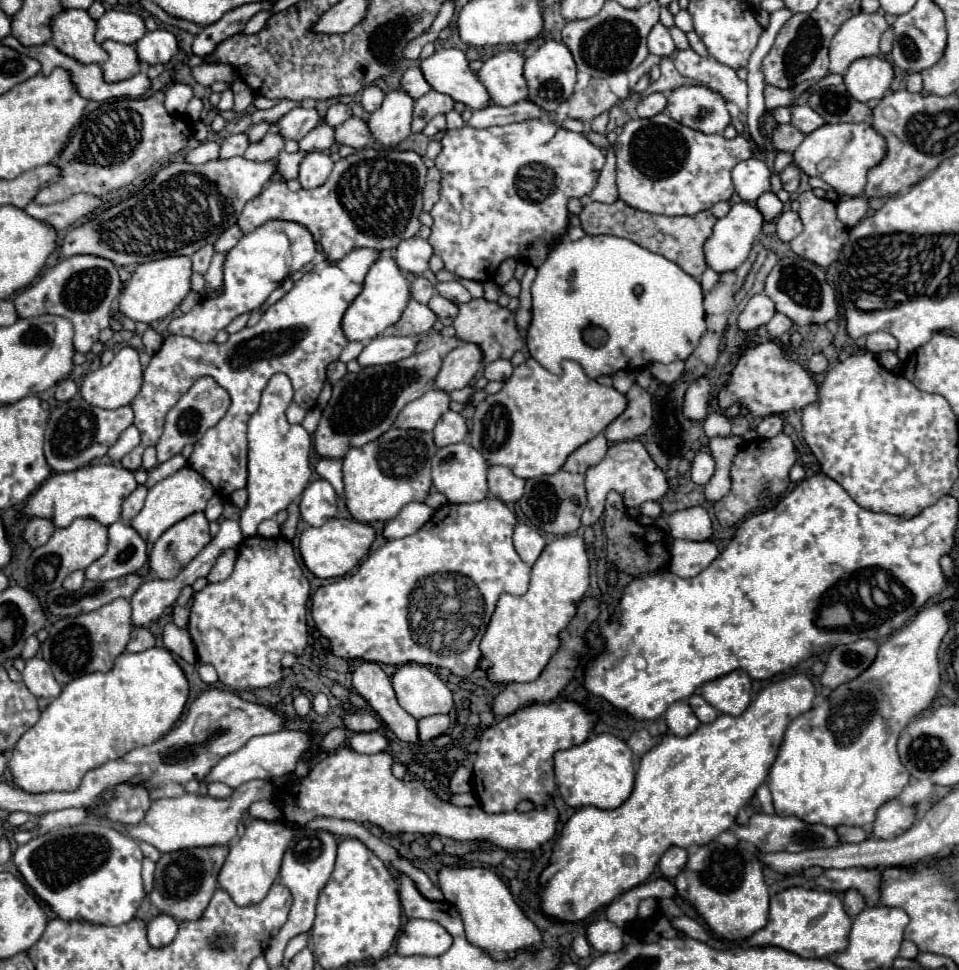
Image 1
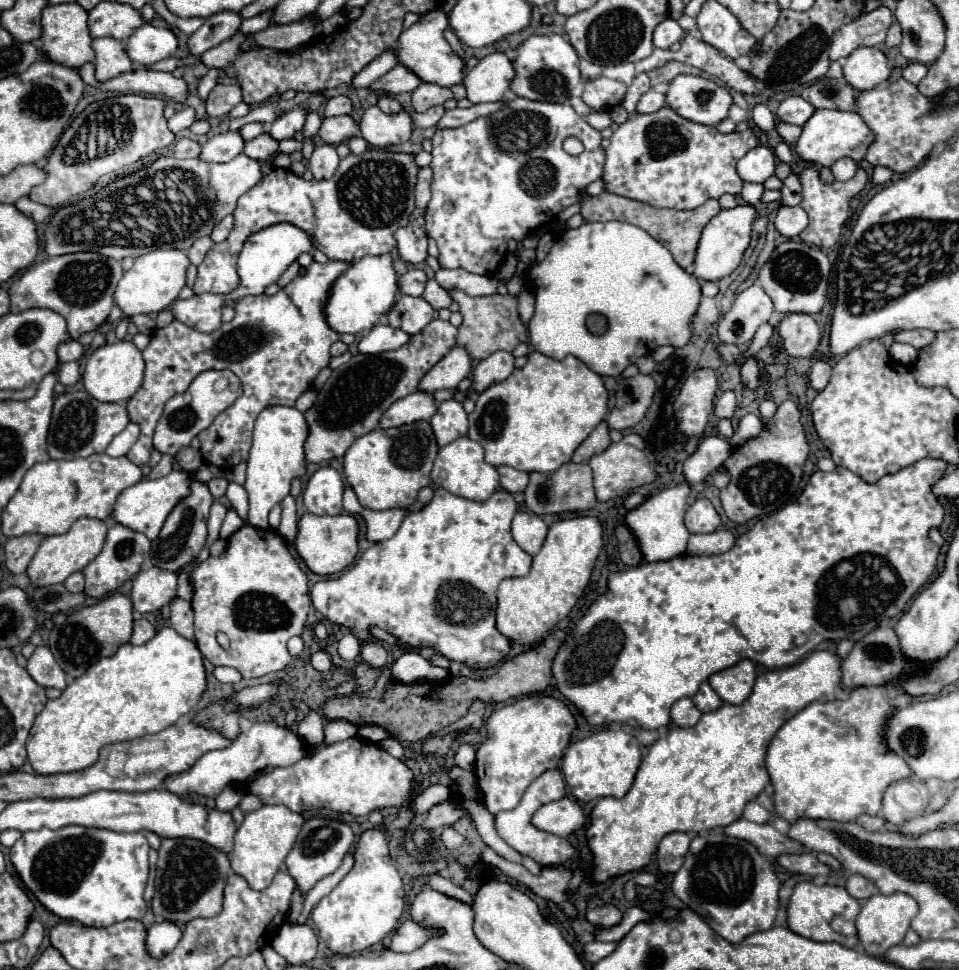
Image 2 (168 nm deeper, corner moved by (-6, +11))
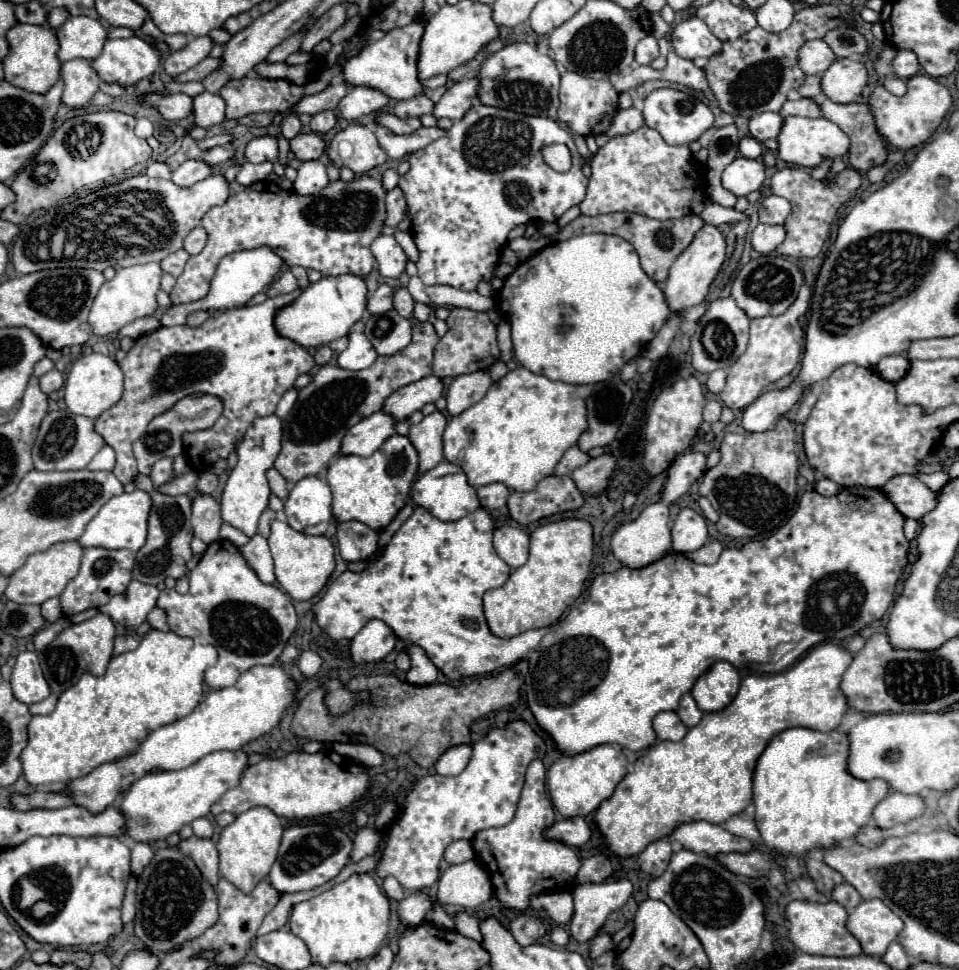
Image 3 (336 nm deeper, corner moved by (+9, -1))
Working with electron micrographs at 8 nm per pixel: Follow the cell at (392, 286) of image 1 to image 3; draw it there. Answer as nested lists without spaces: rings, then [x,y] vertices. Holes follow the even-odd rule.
[[[356,274],[326,276],[310,284],[290,306],[282,308],[276,314],[276,330],[286,338],[296,340],[304,348],[324,346],[350,334],[350,328],[366,312],[366,302],[368,302],[368,288],[364,278]]]

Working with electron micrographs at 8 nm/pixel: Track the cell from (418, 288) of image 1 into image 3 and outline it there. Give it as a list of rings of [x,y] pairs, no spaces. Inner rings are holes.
[[[380,284],[378,290],[376,290],[376,292],[370,296],[370,300],[368,300],[368,310],[370,310],[372,314],[388,312],[388,310],[394,308],[392,300],[394,300],[394,288],[388,286],[388,284]]]

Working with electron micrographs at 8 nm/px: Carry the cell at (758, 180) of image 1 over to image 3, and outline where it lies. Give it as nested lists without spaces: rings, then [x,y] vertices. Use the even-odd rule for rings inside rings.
[[[736,158],[722,172],[722,186],[736,196],[746,196],[758,190],[764,182],[764,164],[752,158]]]

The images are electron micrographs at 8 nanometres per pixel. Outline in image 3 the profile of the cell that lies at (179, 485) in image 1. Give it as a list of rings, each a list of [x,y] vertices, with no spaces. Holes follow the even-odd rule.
[[[136,488],[130,494],[124,492],[120,496],[114,496],[90,520],[90,524],[86,526],[86,530],[84,530],[84,534],[80,536],[78,542],[80,542],[82,548],[100,546],[100,548],[112,548],[112,550],[126,548],[126,550],[138,552],[144,546],[144,542],[146,542],[146,528],[148,528],[146,524],[148,524],[150,510],[152,510],[152,498],[144,490],[138,490]]]

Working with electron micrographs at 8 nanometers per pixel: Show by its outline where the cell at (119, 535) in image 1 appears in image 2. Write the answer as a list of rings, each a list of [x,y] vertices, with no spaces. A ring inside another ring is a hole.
[[[113,524],[107,532],[107,538],[105,538],[105,546],[101,550],[101,554],[89,562],[85,568],[83,568],[83,576],[85,576],[85,596],[89,598],[105,598],[109,592],[121,588],[127,580],[135,578],[139,568],[141,568],[141,562],[143,558],[149,554],[151,550],[151,540],[139,532],[133,532],[121,524]]]

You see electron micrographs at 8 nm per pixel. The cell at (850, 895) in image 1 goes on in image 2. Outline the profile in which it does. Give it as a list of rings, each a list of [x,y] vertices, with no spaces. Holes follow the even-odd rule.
[[[849,876],[845,888],[853,898],[857,898],[861,902],[865,902],[869,896],[875,894],[875,886],[869,880],[865,880],[863,876]]]

